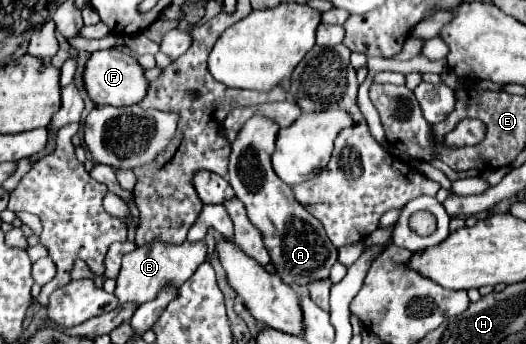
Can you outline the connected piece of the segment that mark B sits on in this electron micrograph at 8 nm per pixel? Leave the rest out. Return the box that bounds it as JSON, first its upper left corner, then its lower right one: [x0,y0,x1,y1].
[115,239,207,305]

